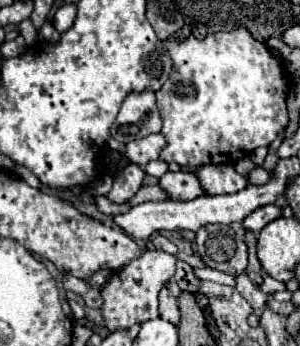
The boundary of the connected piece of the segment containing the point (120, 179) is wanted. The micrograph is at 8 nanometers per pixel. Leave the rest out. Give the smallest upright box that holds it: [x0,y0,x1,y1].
[106,165,144,203]

